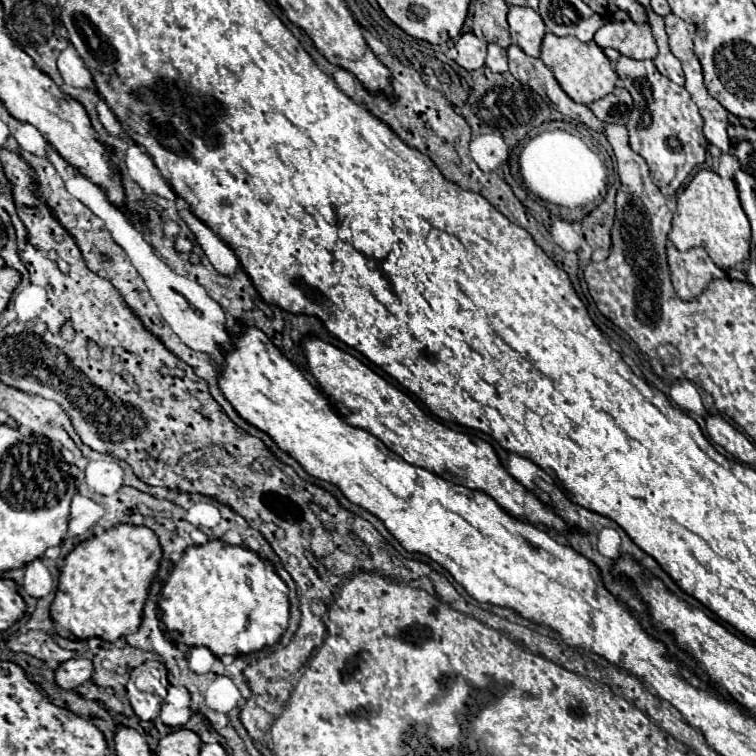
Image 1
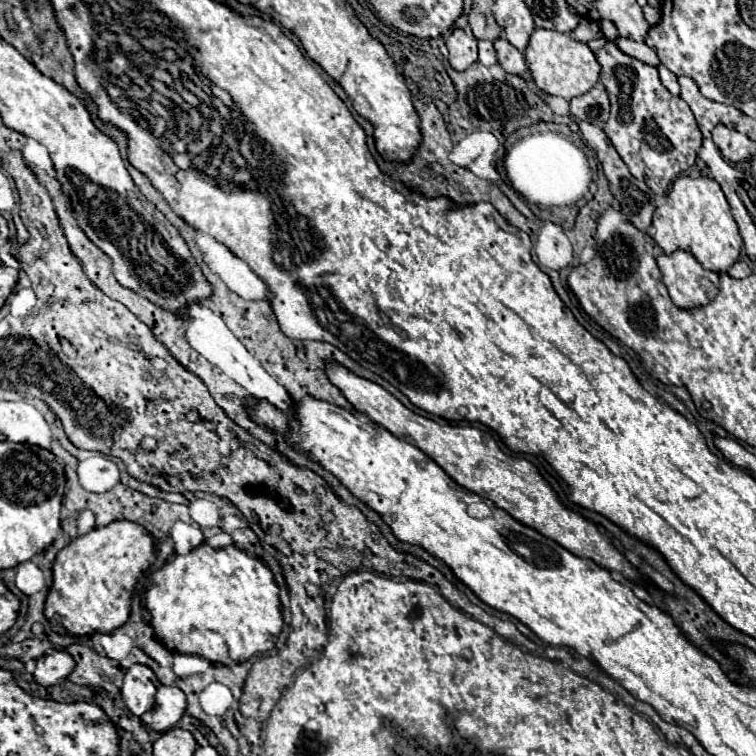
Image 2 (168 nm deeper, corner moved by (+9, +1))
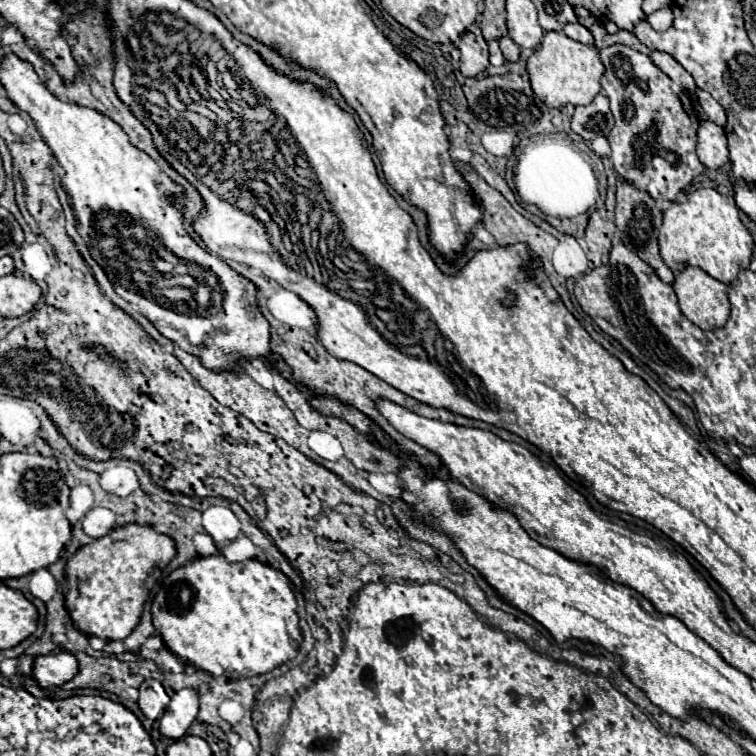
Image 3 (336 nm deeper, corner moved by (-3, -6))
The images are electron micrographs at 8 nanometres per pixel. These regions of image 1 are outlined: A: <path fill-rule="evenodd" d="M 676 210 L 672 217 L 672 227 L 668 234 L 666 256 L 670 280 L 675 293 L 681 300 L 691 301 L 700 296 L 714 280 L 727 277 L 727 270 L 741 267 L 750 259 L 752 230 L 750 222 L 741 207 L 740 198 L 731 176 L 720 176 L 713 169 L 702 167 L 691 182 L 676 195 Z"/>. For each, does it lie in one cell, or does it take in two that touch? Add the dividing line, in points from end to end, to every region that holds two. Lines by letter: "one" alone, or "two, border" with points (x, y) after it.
A: two, border (668, 241), (681, 251), (695, 246), (702, 247), (710, 259), (725, 271)

